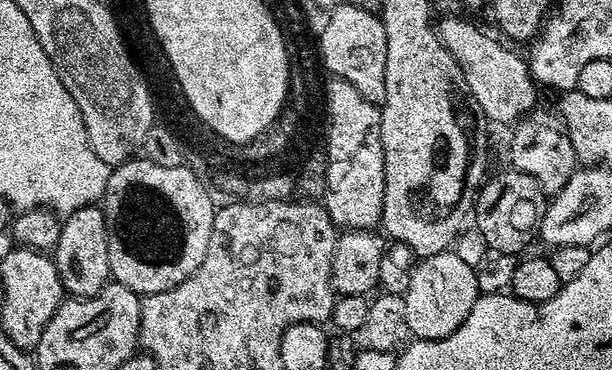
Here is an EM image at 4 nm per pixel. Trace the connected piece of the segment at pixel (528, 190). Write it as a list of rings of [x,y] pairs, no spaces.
[[[505,169],[481,189],[480,196],[476,199],[476,211],[474,207],[474,227],[482,233],[482,237],[486,237],[489,252],[519,256],[524,253],[519,251],[524,251],[532,242],[537,242],[548,204],[549,200],[534,177],[521,171]]]

